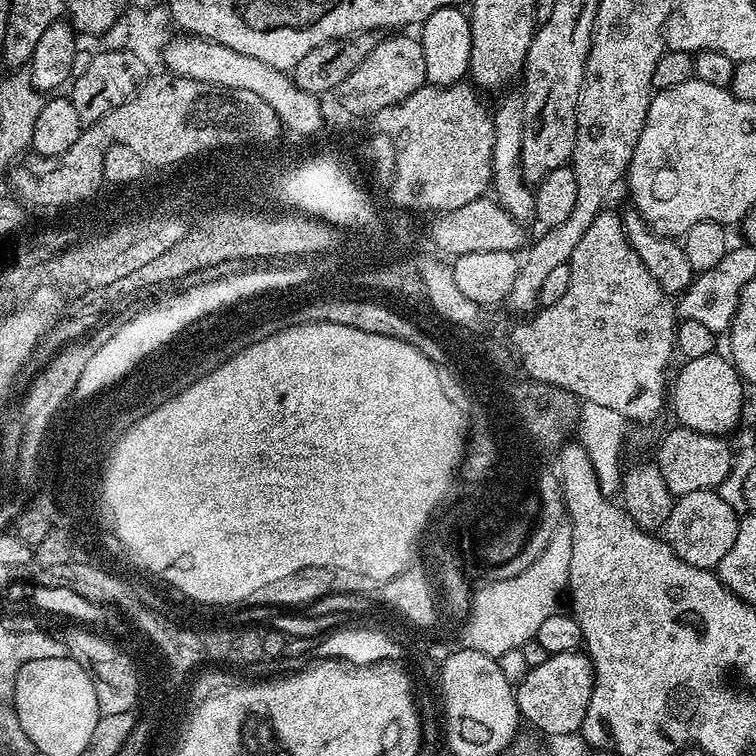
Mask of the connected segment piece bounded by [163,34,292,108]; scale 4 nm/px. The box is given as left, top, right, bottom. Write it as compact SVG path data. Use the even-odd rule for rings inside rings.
M184 34L178 36L177 40L175 38L169 39L164 47L163 67L173 76L193 76L195 80L204 80L207 84L218 87L250 90L250 94L258 94L258 98L266 101L271 108L280 102L282 92L288 88L289 82L292 81L292 77L287 71L266 66L266 62L258 62L258 58L250 58L250 54L238 54L238 50L230 50L226 46L215 44L213 40L207 38Z

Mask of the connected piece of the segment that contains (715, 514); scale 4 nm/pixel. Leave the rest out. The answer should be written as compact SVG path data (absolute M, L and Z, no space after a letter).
M694 490L685 496L675 497L670 518L664 524L662 532L678 558L690 562L690 566L715 569L734 544L740 526L738 513L720 494L716 490Z

